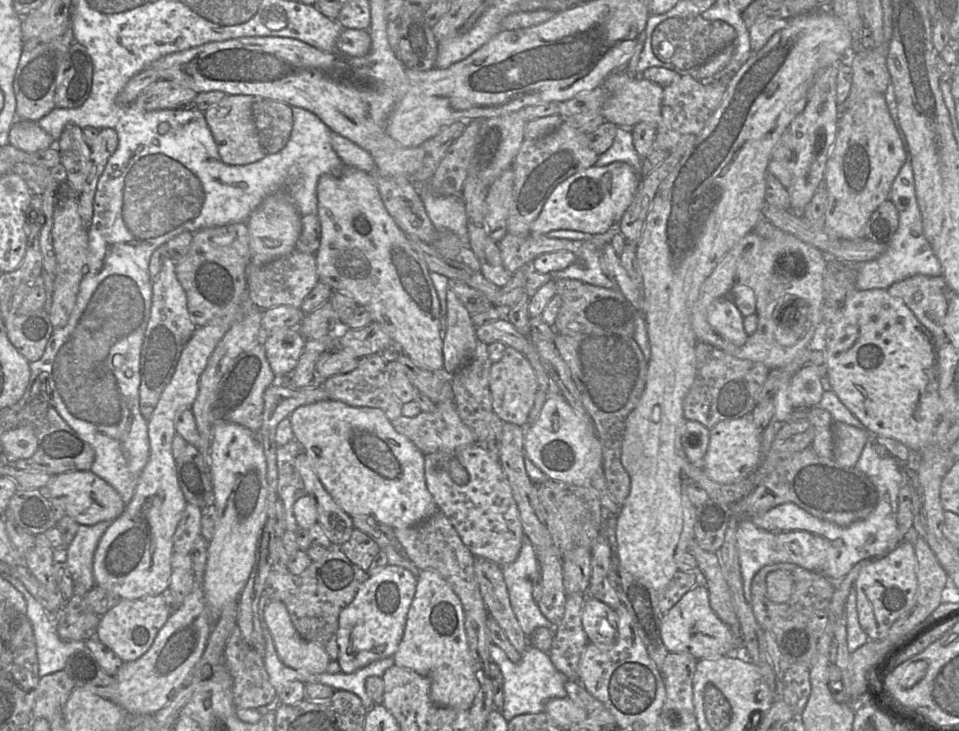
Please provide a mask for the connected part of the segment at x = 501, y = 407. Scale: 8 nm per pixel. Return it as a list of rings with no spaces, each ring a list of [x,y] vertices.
[[[506,347],[503,357],[490,370],[490,389],[493,411],[505,422],[524,425],[533,407],[539,382],[527,357],[512,347]]]

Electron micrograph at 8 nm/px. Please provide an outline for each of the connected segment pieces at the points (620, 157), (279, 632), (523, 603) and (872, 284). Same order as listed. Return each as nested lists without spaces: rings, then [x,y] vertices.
[[[617,127],[615,138],[610,148],[598,156],[596,166],[603,167],[613,162],[625,162],[642,178],[642,158],[638,155],[633,144],[631,131]]]
[[[268,601],[264,608],[264,620],[284,665],[301,673],[326,673],[330,657],[318,644],[300,637],[284,602]]]
[[[526,535],[516,560],[510,564],[500,566],[502,566],[502,574],[508,590],[511,607],[524,632],[529,635],[537,627],[548,627],[549,622],[543,618],[538,606],[541,595],[539,563],[535,549]]]
[[[909,155],[893,181],[888,200],[893,202],[897,208],[898,228],[887,244],[886,251],[880,257],[860,265],[854,265],[857,267],[856,289],[859,291],[887,290],[892,284],[915,275],[942,276],[941,264],[924,235],[922,215],[916,198],[915,181]]]

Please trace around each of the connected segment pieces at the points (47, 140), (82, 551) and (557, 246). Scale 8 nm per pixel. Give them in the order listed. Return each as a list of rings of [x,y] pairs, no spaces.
[[[16,120],[9,132],[9,144],[25,152],[55,147],[56,140],[37,122]]]
[[[104,521],[94,525],[80,525],[66,548],[65,564],[73,580],[74,595],[83,597],[94,587],[93,556],[102,535],[111,522]]]
[[[508,232],[497,244],[504,267],[513,275],[525,264],[544,253],[571,251],[575,254],[585,243],[580,240],[555,239],[532,233],[517,236]]]

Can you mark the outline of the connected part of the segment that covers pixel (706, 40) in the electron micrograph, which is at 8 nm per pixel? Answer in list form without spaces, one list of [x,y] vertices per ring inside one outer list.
[[[700,15],[669,18],[660,23],[651,35],[655,56],[664,63],[674,66],[674,71],[685,73],[693,70],[733,43],[736,32],[722,20],[707,20]]]

